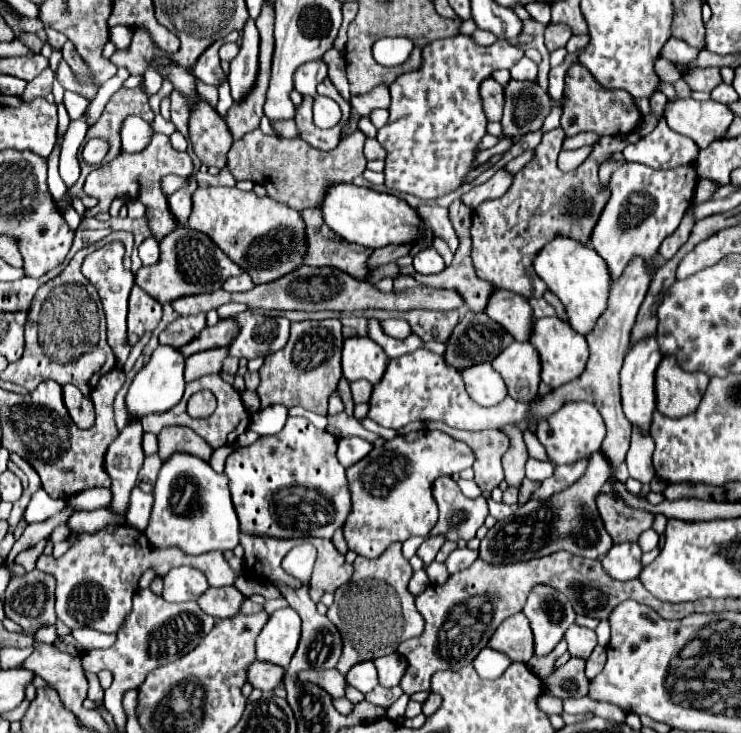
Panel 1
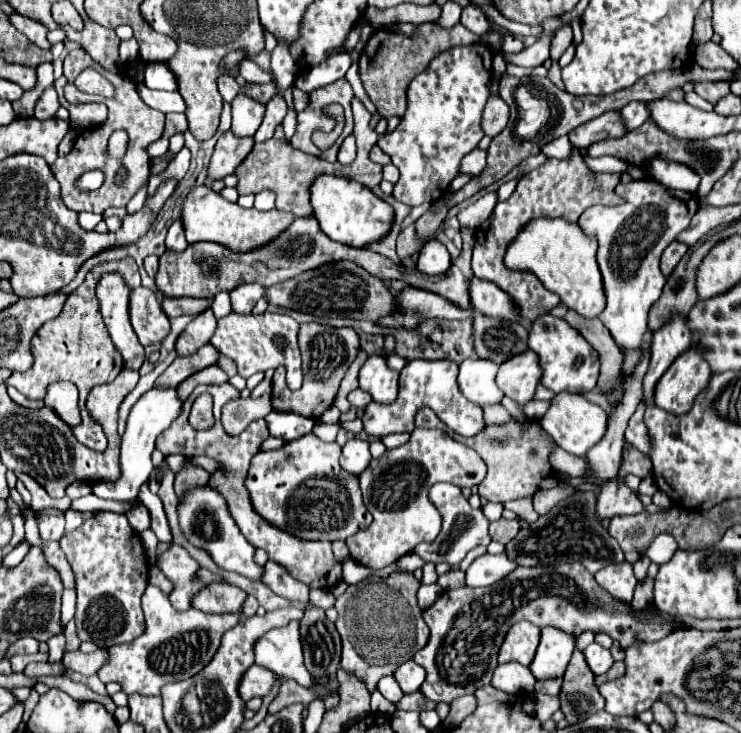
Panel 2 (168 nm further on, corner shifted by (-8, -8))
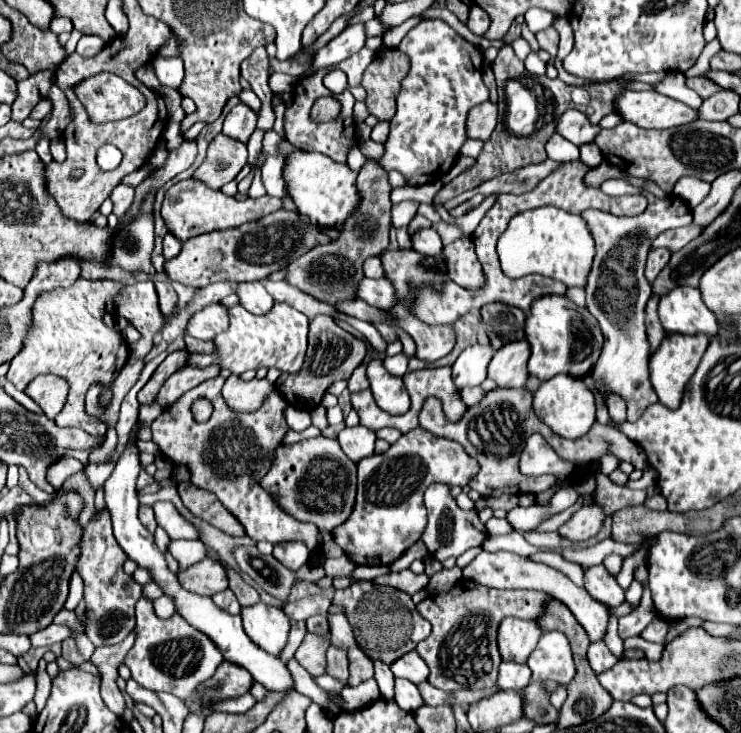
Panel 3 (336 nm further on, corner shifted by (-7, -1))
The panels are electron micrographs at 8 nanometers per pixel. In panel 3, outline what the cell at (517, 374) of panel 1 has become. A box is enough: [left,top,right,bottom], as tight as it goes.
[488,341,530,387]

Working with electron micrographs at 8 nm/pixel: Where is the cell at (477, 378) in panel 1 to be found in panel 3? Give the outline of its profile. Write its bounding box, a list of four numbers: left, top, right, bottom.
[452,345,494,389]

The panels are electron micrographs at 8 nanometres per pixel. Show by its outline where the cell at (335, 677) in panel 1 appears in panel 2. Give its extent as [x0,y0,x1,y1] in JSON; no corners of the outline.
[267,680,327,714]

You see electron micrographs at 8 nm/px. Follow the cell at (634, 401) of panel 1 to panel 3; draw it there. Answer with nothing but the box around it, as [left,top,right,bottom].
[658,287,718,337]

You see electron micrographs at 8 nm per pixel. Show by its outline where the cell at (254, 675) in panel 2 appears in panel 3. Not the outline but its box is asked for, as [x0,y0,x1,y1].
[202,663,254,699]

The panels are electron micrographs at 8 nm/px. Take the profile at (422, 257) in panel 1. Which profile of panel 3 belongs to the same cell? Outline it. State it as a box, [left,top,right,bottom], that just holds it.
[412,229,442,257]

